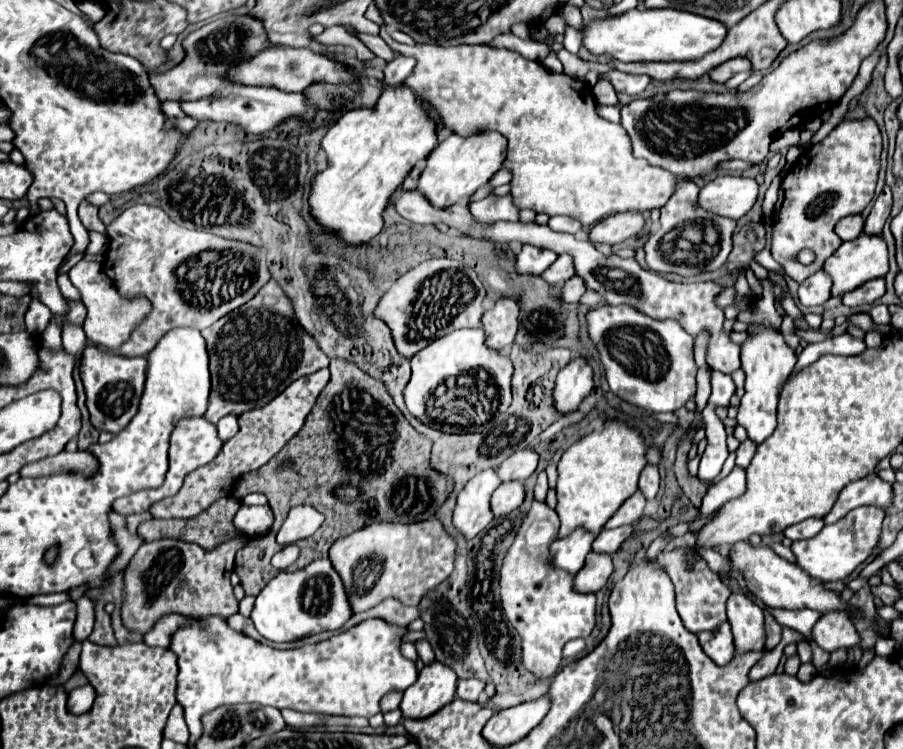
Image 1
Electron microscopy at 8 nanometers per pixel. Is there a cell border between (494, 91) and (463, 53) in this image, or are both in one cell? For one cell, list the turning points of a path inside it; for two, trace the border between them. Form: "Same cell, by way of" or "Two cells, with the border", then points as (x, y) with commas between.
Same cell, by way of (476, 70)

